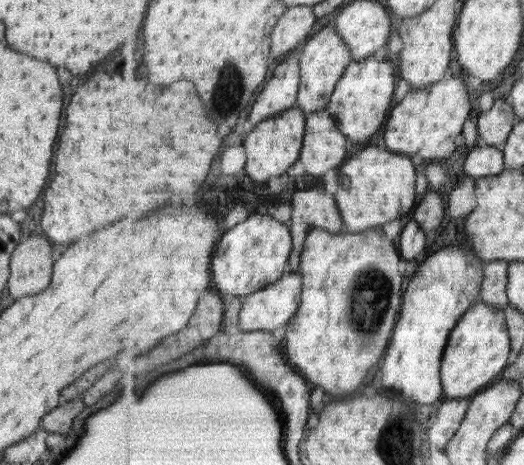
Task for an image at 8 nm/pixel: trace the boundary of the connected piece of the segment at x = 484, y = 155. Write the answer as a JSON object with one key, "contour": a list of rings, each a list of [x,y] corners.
{"contour":[[[475,145],[468,153],[464,162],[464,176],[481,176],[502,174],[507,169],[506,153],[502,146],[486,145],[479,147]]]}

